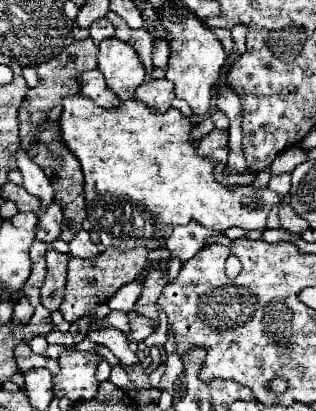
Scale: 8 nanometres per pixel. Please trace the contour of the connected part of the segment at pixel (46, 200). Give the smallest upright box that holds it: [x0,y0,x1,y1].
[17,149,55,209]

